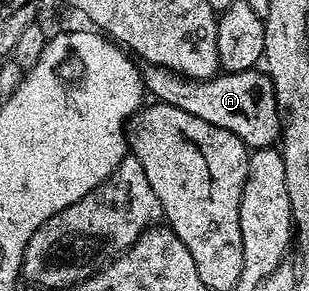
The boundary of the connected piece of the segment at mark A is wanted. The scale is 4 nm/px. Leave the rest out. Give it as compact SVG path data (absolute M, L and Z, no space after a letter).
M145 65L142 77L145 91L155 101L182 108L182 112L190 112L190 116L206 120L206 124L226 128L226 132L238 136L249 148L268 148L275 143L272 142L275 138L277 141L281 137L282 123L272 80L267 73L260 71L259 74L258 71L253 68L237 74L220 72L214 78L187 78L185 74L176 74L161 66Z

